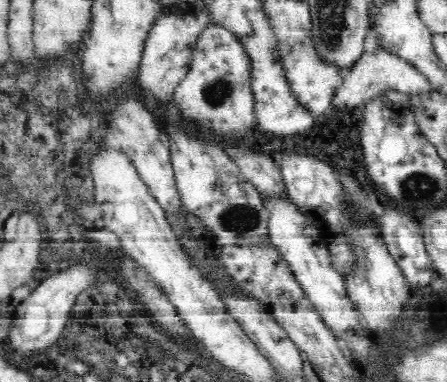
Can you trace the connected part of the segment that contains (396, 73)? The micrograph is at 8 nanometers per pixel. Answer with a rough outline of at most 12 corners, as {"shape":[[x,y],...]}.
{"shape":[[375,32],[345,73],[330,114],[364,107],[387,90],[418,95],[431,84]]}

